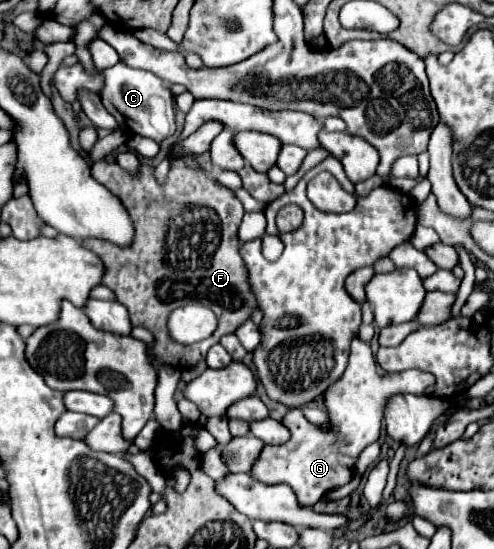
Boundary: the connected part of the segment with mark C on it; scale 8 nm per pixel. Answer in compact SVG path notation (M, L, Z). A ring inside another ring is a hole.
M118 63L112 69L102 71L106 77L106 85L102 89L102 103L106 105L108 113L114 115L118 125L128 135L144 135L158 143L162 143L166 137L170 137L176 129L174 123L174 95L166 87L166 83L152 75L150 71L138 71L124 63Z

